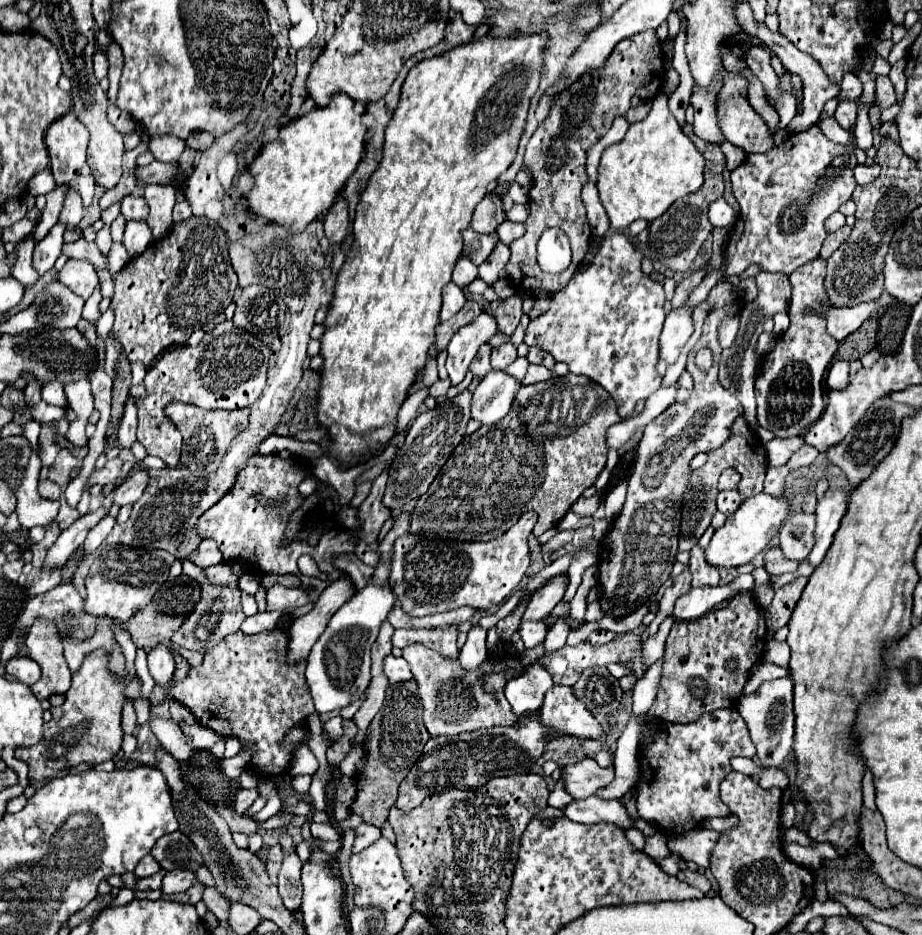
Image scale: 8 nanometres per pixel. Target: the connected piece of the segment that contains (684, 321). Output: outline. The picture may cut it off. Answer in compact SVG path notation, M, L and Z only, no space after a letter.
M683 303L677 309L671 309L667 313L663 333L661 333L661 359L667 363L677 361L683 345L693 333L693 307L689 303Z

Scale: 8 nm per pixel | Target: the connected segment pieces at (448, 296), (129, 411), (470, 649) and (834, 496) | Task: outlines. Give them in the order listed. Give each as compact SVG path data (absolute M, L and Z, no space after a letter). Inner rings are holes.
M451 281L445 285L443 289L443 309L441 309L441 321L451 319L455 313L461 311L461 307L465 305L465 293Z
M129 397L127 405L125 405L125 415L123 415L123 419L119 423L119 431L117 431L121 449L131 449L133 447L133 443L135 443L135 429L137 429L137 409L135 409L133 399Z
M473 625L469 629L467 641L459 651L459 661L465 671L473 671L483 663L483 659L487 655L485 639L487 639L487 629L483 629L481 625Z
M827 489L825 495L819 499L817 503L817 529L815 529L815 547L809 553L809 561L813 565L819 565L827 553L827 549L831 547L833 535L839 529L839 523L843 519L843 515L847 513L847 493L843 489Z

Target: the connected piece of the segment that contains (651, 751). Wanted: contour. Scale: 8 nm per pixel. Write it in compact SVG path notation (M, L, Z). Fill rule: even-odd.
M735 707L717 709L689 725L659 721L657 729L651 727L651 721L649 715L641 715L641 743L637 751L641 775L635 783L639 817L671 835L695 829L709 817L727 817L729 809L719 799L719 783L731 773L733 757L755 757L755 745L739 711ZM647 737L651 739L649 745L643 741Z

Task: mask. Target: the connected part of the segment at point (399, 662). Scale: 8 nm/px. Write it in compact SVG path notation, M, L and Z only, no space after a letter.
M395 655L385 657L385 675L387 675L389 683L399 683L399 681L413 679L409 663L403 657L395 657Z

